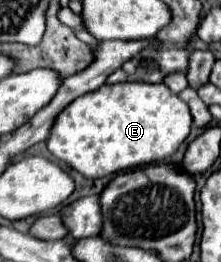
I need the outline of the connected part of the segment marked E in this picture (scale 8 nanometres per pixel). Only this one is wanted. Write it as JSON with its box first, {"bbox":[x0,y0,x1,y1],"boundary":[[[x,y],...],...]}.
{"bbox":[47,83,191,179],"boundary":[[[107,83],[97,91],[77,97],[55,117],[47,149],[81,175],[97,179],[167,159],[187,139],[189,131],[191,113],[167,85]]]}

